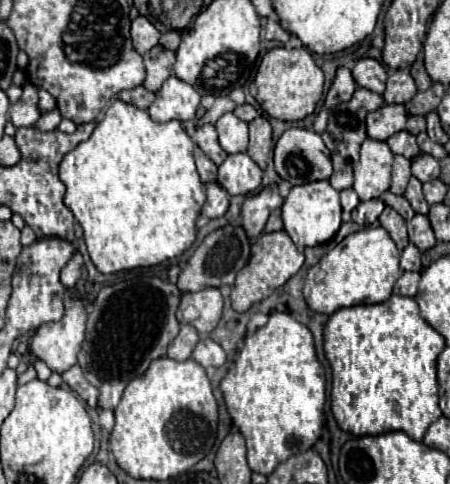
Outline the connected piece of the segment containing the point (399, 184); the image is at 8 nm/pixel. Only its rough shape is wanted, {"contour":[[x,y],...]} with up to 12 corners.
{"contour":[[394,157],[390,191],[402,195],[410,179],[410,159]]}

